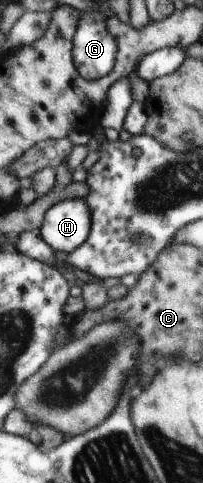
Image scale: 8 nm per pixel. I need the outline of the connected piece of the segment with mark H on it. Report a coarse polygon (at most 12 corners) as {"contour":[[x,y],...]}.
{"contour":[[85,198],[53,206],[39,233],[68,255],[90,239]]}

